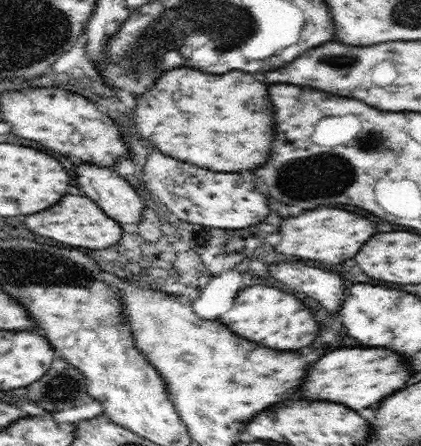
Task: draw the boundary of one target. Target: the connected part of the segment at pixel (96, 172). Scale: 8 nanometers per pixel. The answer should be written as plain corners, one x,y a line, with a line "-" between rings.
82,162
76,168
76,180
82,192
92,198
110,218
123,224
137,224
142,218
143,200
135,187
112,167
90,166

